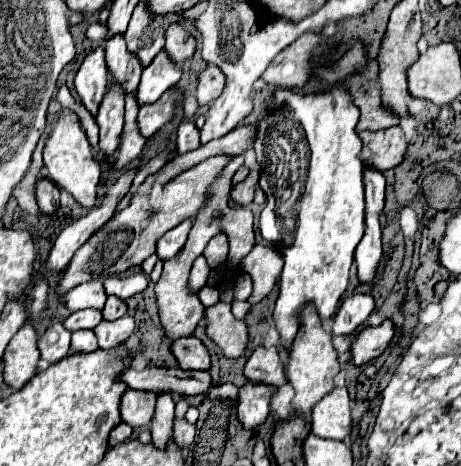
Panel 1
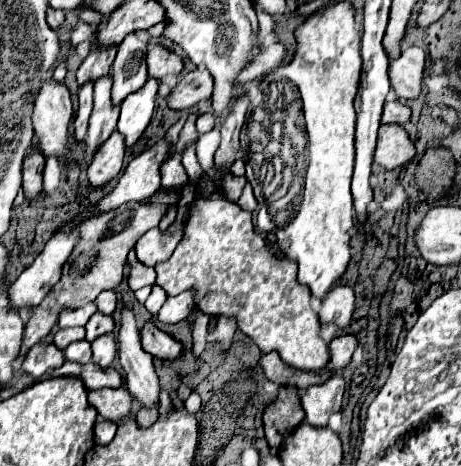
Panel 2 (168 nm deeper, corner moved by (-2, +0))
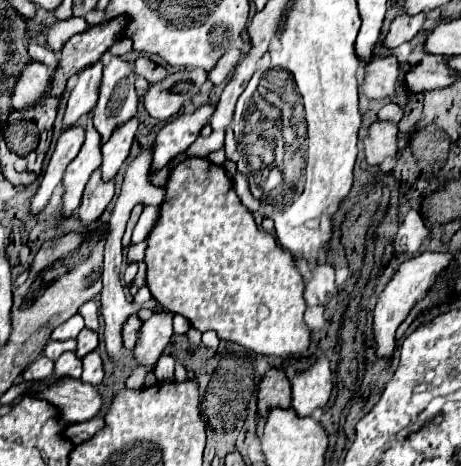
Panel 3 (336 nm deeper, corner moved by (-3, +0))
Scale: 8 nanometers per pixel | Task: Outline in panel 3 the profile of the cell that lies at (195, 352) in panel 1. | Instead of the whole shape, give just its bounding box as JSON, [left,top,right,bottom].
[122,314,142,350]

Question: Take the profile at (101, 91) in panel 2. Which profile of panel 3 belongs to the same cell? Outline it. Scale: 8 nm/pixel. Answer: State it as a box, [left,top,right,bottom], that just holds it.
[60,114,102,220]

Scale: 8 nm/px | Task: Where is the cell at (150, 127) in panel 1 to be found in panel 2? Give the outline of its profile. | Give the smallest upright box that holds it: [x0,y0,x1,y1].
[161,152,189,190]

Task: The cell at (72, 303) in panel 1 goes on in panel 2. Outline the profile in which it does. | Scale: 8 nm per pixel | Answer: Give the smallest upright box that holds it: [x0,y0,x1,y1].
[59,304,95,328]

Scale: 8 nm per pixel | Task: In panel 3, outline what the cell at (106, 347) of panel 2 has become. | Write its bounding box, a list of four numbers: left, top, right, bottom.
[80,350,104,386]

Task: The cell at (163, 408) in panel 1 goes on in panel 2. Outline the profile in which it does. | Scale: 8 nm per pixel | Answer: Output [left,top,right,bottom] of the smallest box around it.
[117,308,161,408]

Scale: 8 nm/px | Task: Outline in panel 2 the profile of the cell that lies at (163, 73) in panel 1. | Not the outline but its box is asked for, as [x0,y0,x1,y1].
[117,78,161,148]

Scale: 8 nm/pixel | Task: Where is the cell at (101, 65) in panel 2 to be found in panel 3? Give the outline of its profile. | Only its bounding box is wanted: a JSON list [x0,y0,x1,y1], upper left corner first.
[62,64,102,130]

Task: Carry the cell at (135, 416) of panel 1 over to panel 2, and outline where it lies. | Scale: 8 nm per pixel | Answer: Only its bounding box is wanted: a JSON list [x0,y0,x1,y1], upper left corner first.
[89,388,131,422]

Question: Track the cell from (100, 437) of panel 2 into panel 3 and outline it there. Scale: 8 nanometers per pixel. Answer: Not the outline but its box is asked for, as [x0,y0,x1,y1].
[64,418,104,444]

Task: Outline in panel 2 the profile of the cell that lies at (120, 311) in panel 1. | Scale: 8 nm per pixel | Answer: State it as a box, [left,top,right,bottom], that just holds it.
[87,312,115,342]

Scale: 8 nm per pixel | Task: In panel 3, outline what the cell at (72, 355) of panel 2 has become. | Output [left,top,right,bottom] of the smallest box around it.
[54,352,82,378]

